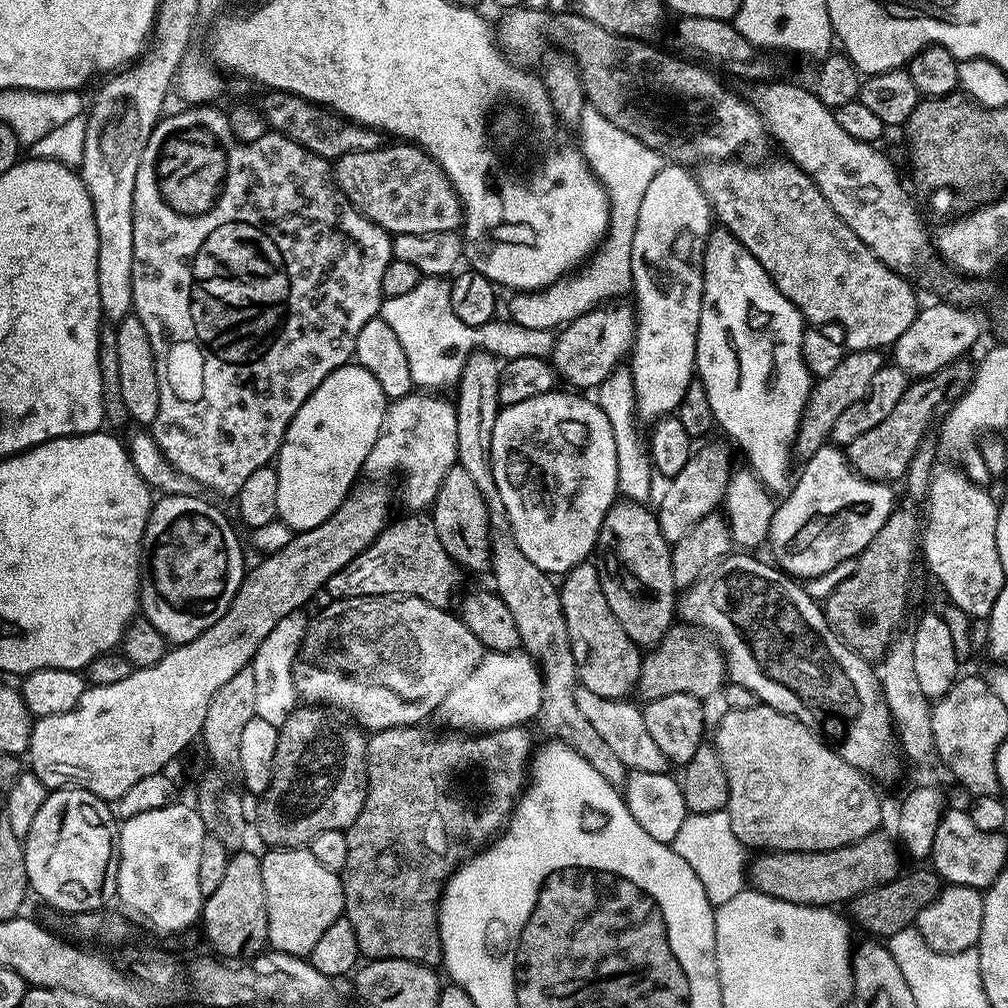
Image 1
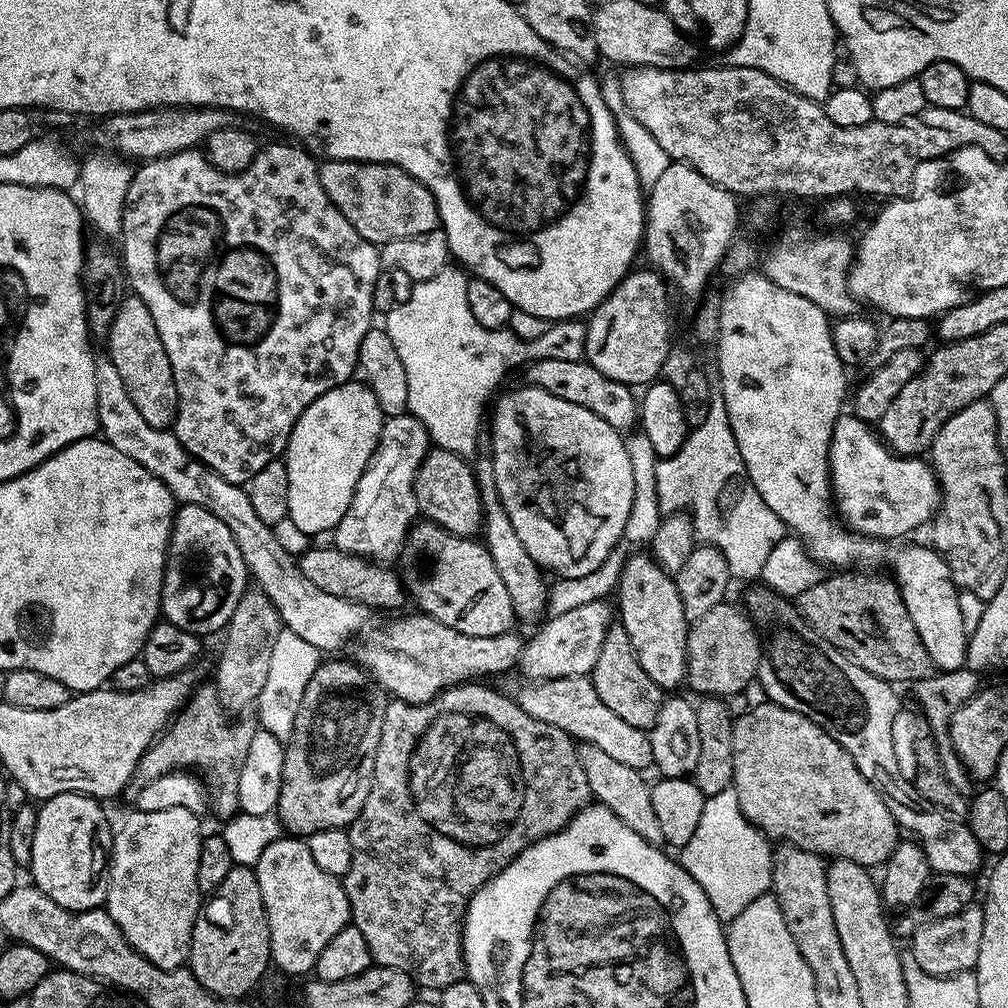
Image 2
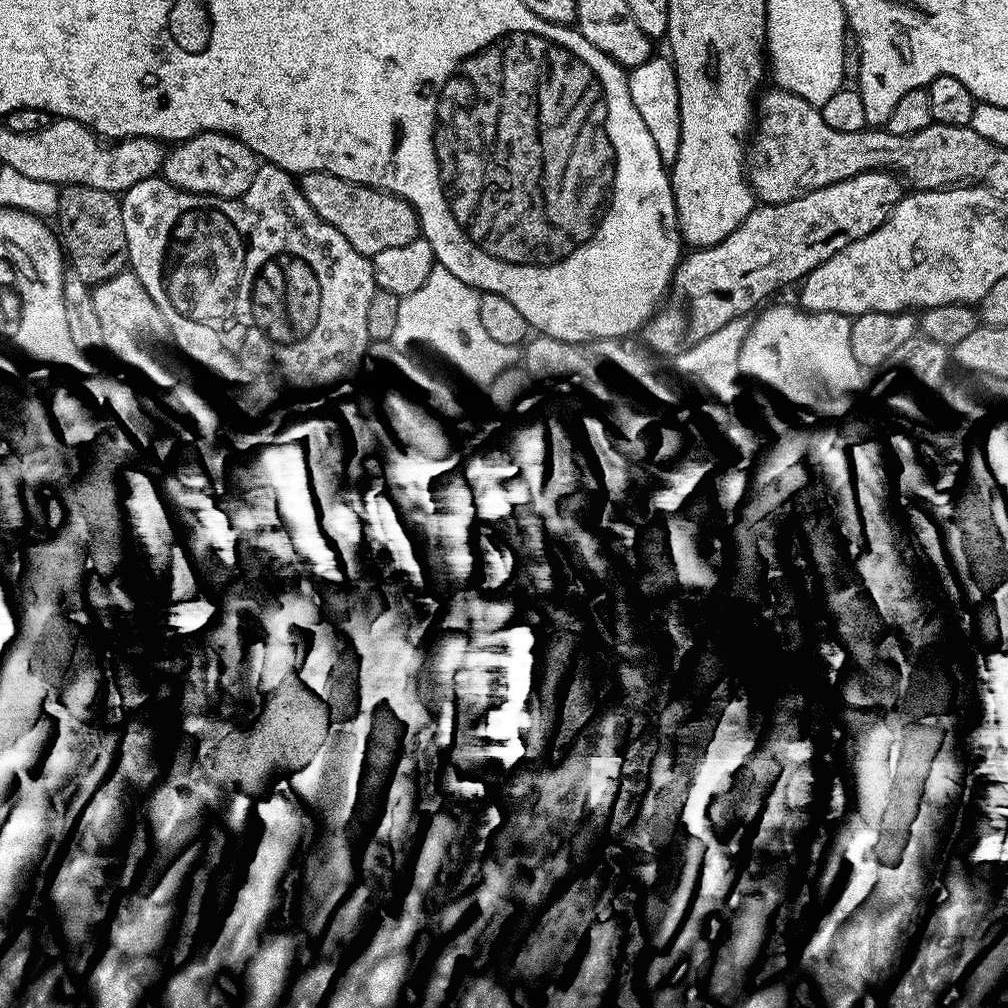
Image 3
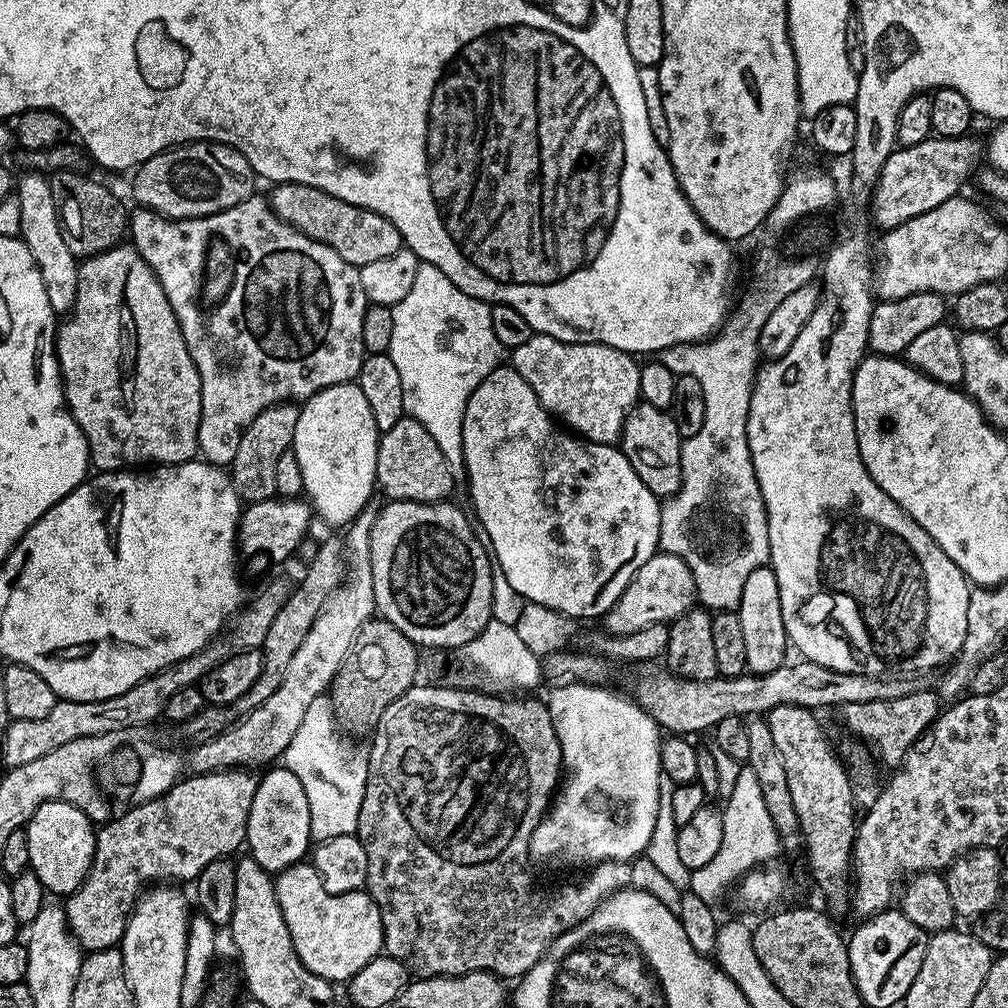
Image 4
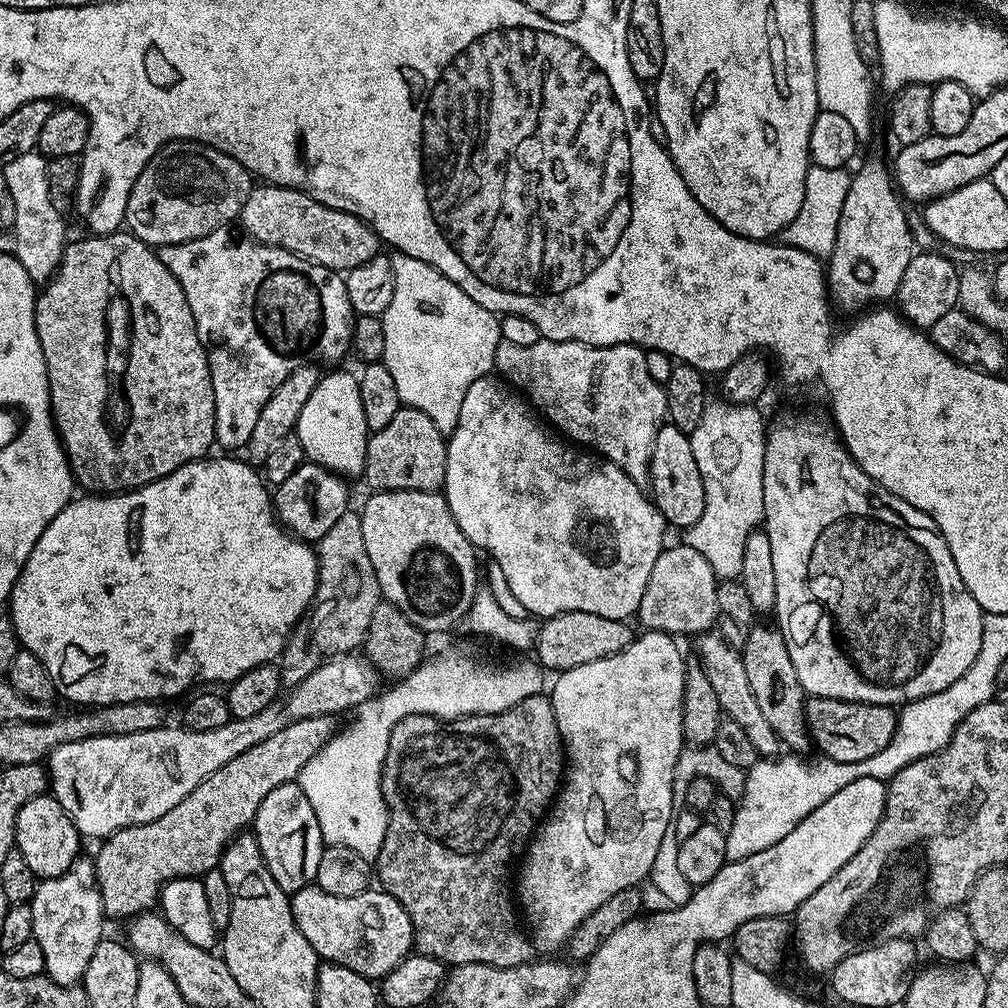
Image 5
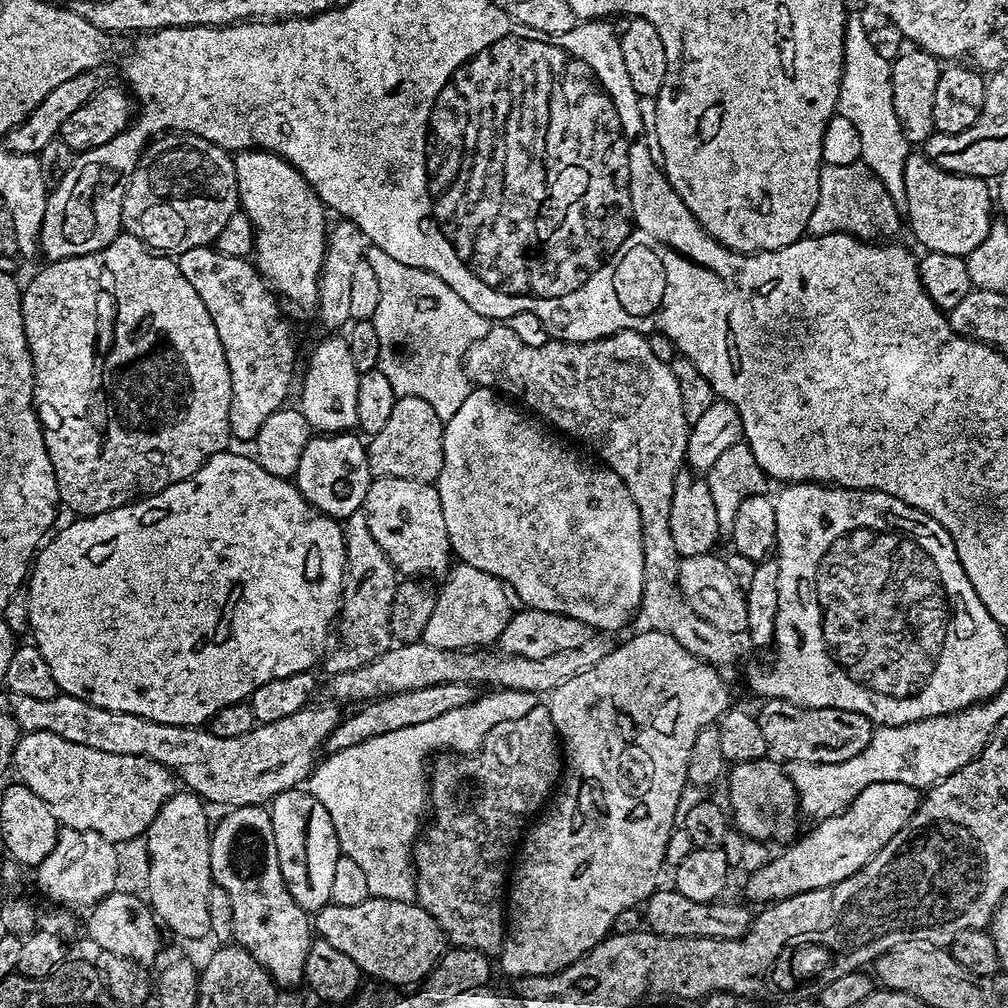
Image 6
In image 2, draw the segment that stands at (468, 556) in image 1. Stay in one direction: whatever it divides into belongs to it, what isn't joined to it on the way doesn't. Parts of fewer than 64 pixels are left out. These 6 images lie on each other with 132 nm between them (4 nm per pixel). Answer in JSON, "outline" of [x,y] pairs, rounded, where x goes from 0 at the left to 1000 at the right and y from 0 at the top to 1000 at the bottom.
{"outline":[[[430,443],[413,471],[411,478],[416,511],[422,517],[441,524],[451,532],[471,533],[480,519],[480,506],[476,502],[476,483],[472,481],[469,461],[461,453]]]}

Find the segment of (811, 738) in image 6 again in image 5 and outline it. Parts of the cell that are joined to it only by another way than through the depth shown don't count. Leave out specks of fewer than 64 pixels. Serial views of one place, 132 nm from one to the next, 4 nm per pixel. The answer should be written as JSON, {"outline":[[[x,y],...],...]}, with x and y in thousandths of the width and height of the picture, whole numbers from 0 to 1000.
{"outline":[[[802,690],[798,695],[798,714],[807,739],[827,756],[855,756],[867,752],[887,732],[891,706],[879,698],[860,698],[846,694],[828,694],[814,690]]]}

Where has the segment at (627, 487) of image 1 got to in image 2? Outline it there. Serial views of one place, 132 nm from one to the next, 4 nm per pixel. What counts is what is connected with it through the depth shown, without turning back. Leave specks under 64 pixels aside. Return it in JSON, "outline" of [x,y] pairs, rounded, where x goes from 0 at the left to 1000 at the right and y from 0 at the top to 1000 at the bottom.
{"outline":[[[631,429],[620,438],[622,449],[625,451],[625,460],[628,465],[629,475],[629,496],[626,498],[625,512],[621,516],[618,530],[609,543],[606,544],[605,550],[602,551],[601,557],[585,569],[578,570],[577,573],[560,573],[555,572],[554,576],[558,578],[558,597],[567,597],[572,601],[579,601],[583,597],[602,594],[614,579],[616,567],[619,560],[625,553],[636,549],[646,538],[653,528],[653,522],[657,515],[655,499],[652,490],[652,464],[653,455],[645,437],[639,430]]]}

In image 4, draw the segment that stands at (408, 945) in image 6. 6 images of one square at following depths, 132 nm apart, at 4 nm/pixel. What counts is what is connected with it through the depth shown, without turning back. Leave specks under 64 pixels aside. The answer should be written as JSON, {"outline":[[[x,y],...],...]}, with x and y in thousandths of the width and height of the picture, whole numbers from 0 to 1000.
{"outline":[[[299,855],[277,866],[272,873],[276,899],[288,923],[300,958],[328,974],[344,974],[363,954],[378,947],[381,920],[375,899],[364,884],[327,887],[309,855]]]}

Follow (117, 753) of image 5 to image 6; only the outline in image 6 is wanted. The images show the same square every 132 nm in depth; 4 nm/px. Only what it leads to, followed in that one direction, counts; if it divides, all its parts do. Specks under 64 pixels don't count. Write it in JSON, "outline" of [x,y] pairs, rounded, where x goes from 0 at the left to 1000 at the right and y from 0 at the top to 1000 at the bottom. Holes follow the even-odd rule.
{"outline":[[[594,633],[583,635],[573,641],[573,645],[557,645],[546,649],[546,653],[501,651],[495,645],[480,647],[484,645],[436,643],[420,637],[397,639],[371,653],[371,657],[355,661],[355,665],[332,668],[326,674],[327,687],[332,695],[349,694],[351,698],[386,690],[389,687],[415,685],[419,681],[435,681],[440,677],[462,677],[473,681],[485,679],[483,682],[488,685],[547,688],[554,685],[554,681],[558,681],[558,677],[565,677],[565,673],[573,673],[573,669],[581,669],[581,665],[593,661],[604,645],[605,639]],[[49,725],[23,727],[15,740],[13,761],[21,777],[38,788],[51,802],[58,817],[69,822],[85,823],[99,827],[107,834],[121,837],[146,824],[155,810],[175,786],[174,769],[167,762],[139,749],[105,748],[89,740],[68,736]]]}

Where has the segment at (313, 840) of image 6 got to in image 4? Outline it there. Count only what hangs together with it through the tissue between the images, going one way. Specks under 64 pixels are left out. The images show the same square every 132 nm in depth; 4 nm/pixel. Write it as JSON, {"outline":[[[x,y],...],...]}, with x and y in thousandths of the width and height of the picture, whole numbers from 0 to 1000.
{"outline":[[[270,760],[263,766],[266,767],[255,773],[252,796],[248,796],[244,841],[256,859],[263,861],[267,867],[277,867],[307,848],[311,836],[308,796],[304,796],[304,784],[300,784],[300,776],[292,772],[289,764]]]}

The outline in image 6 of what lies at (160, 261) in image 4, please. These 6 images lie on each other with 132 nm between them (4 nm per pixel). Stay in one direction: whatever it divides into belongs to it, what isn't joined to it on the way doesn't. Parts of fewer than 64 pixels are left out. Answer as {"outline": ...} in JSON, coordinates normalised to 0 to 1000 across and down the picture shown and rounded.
{"outline":[[[213,244],[184,246],[178,251],[177,261],[185,280],[188,280],[188,284],[192,284],[192,288],[196,288],[196,296],[200,296],[200,300],[204,300],[204,308],[208,308],[208,315],[212,315],[216,335],[220,335],[220,347],[224,351],[224,363],[228,363],[228,387],[230,388],[230,394],[228,395],[228,427],[230,428],[230,437],[234,438],[236,437],[253,438],[256,427],[260,427],[260,419],[264,419],[264,415],[268,415],[268,411],[272,411],[277,405],[283,404],[285,397],[282,396],[286,393],[286,384],[290,381],[290,368],[294,365],[294,337],[290,334],[289,323],[282,318],[282,313],[278,311],[279,299],[276,297],[275,291],[268,285],[267,279],[258,273],[255,263],[249,257],[241,254],[220,252]]]}

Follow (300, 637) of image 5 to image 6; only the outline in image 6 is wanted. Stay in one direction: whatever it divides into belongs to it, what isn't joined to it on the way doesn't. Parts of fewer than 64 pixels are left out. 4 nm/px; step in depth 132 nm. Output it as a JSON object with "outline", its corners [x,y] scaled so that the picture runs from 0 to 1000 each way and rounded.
{"outline":[[[360,507],[352,508],[351,511],[346,512],[344,516],[340,517],[339,523],[341,526],[341,586],[339,588],[339,610],[335,615],[335,627],[337,623],[337,635],[341,639],[335,640],[330,647],[328,644],[320,652],[319,663],[322,663],[325,669],[355,665],[355,661],[363,661],[367,657],[371,657],[371,653],[383,649],[391,639],[387,625],[387,605],[395,578],[393,563],[389,561],[387,554],[383,554],[379,542],[375,542],[375,538],[371,538],[371,534],[367,530],[367,522],[363,522]]]}

